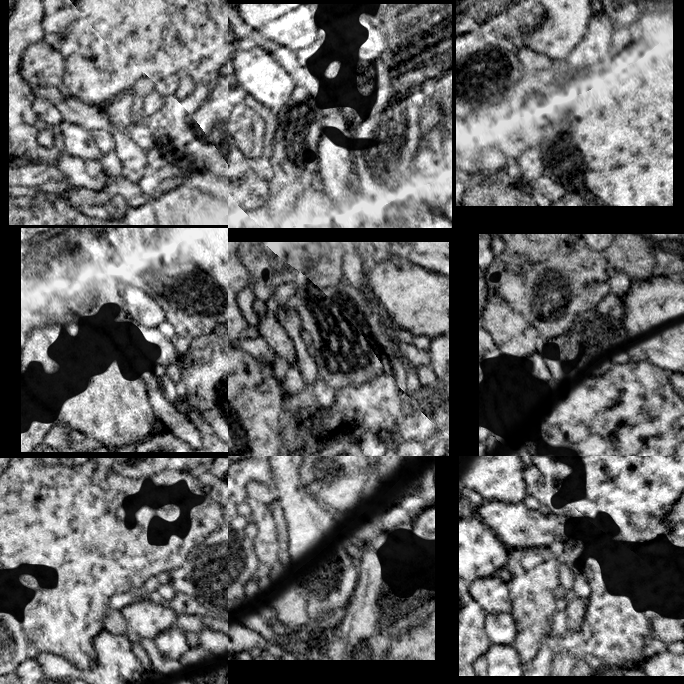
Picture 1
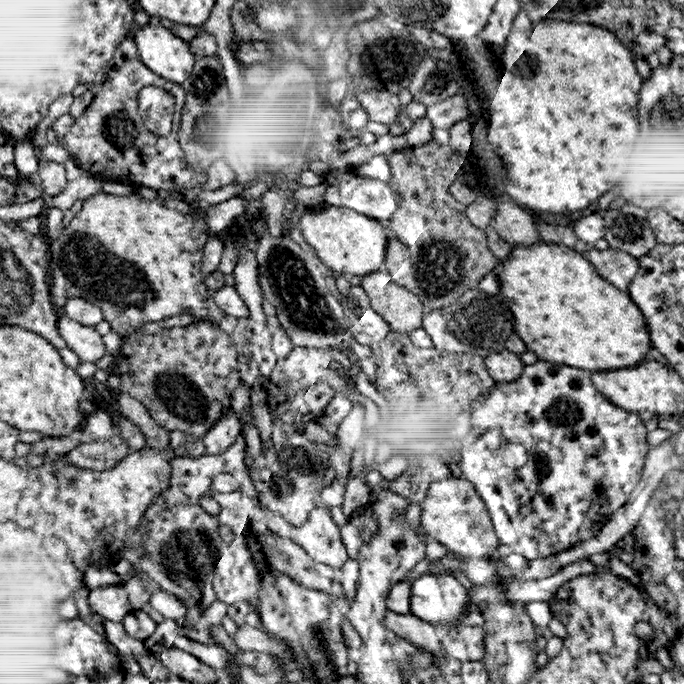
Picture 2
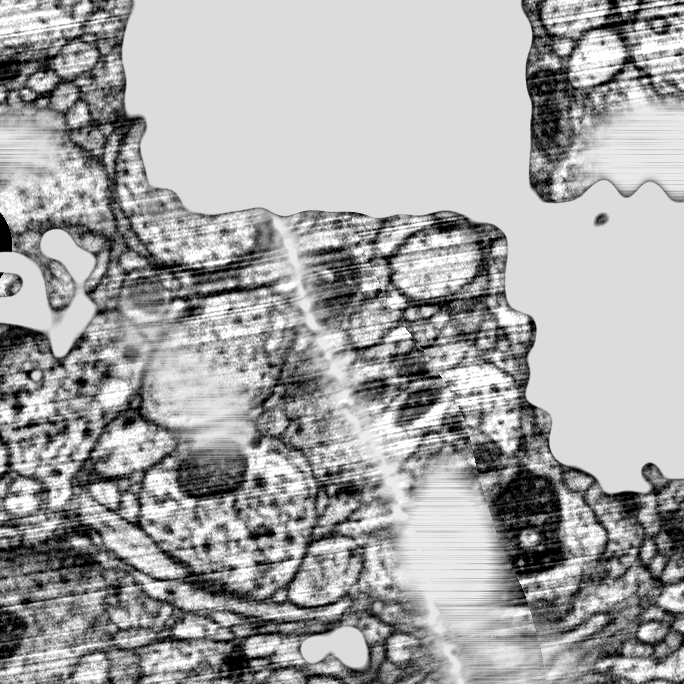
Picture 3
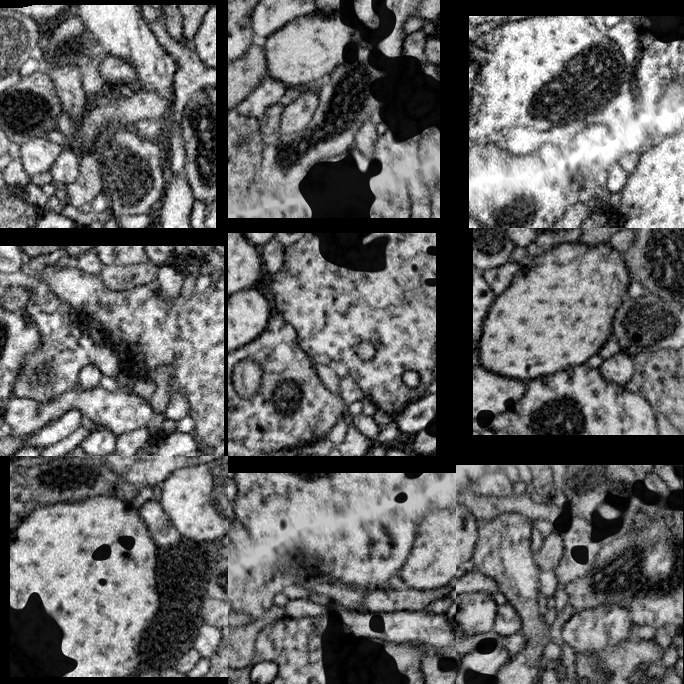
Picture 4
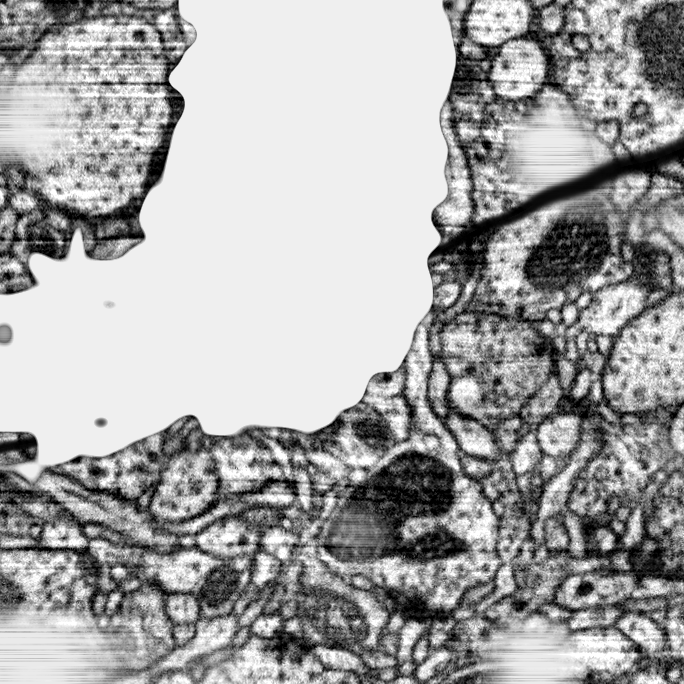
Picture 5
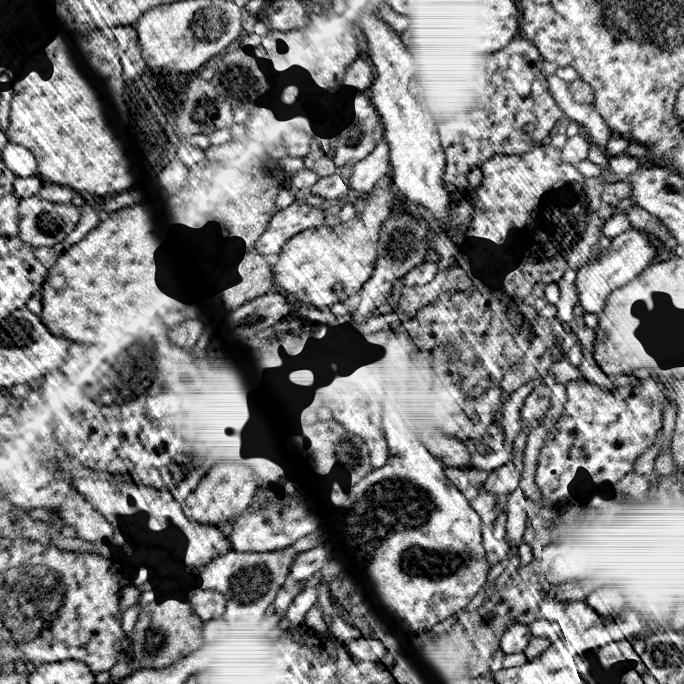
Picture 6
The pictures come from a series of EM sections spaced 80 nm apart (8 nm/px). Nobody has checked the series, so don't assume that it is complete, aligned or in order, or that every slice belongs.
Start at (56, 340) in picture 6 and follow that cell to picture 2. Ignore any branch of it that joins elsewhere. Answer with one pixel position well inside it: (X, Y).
(650, 388)

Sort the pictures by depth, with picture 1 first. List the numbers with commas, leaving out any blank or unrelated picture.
1, 2, 4, 3, 5, 6

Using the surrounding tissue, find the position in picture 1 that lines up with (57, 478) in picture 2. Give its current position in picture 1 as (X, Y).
(94, 485)

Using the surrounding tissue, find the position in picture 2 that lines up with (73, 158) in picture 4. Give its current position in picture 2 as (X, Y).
(339, 106)

